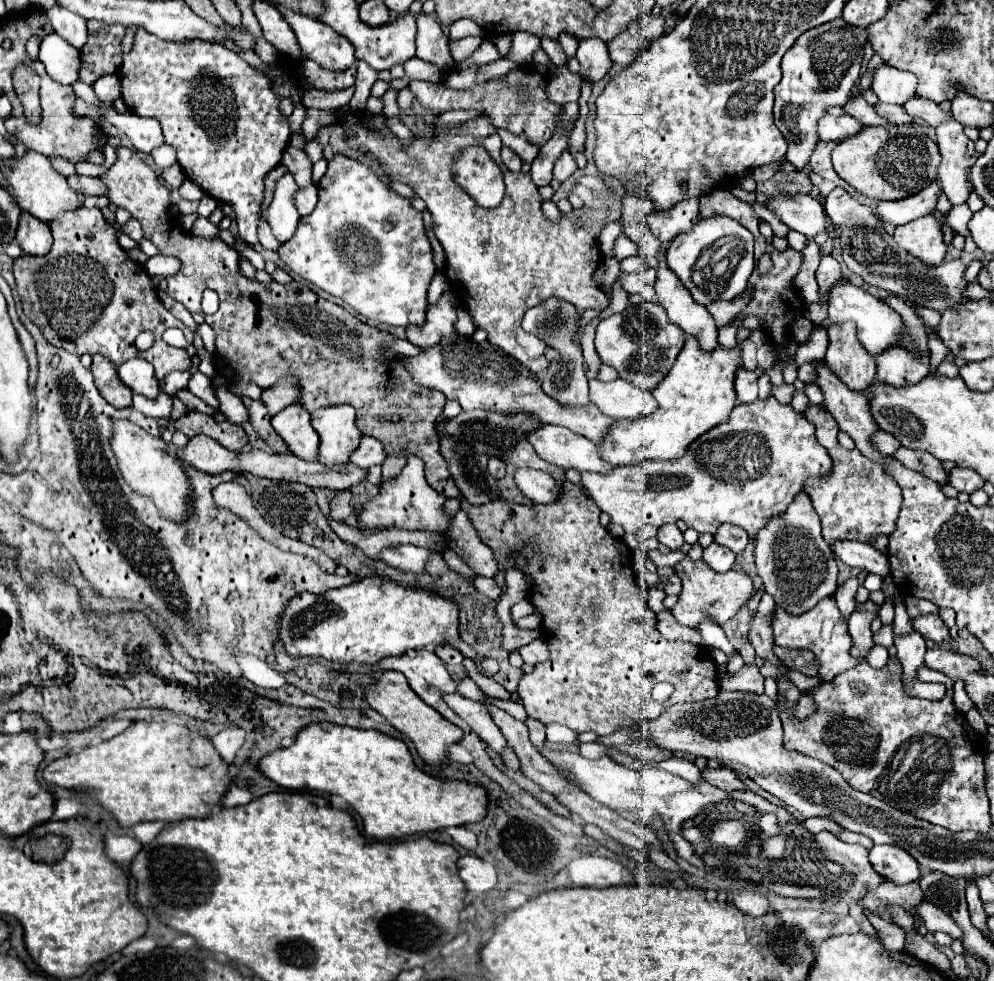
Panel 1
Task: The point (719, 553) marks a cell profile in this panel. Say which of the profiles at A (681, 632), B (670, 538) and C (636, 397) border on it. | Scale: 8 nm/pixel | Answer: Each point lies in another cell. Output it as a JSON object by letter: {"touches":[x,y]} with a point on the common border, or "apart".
{"A":"apart","B":"apart","C":"apart"}

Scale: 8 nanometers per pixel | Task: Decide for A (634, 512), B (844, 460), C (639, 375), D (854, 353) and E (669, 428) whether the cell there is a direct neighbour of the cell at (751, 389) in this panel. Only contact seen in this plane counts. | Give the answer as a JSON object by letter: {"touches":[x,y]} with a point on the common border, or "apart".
{"A":{"touches":[747,402]},"B":"apart","C":"apart","D":"apart","E":{"touches":[733,384]}}

